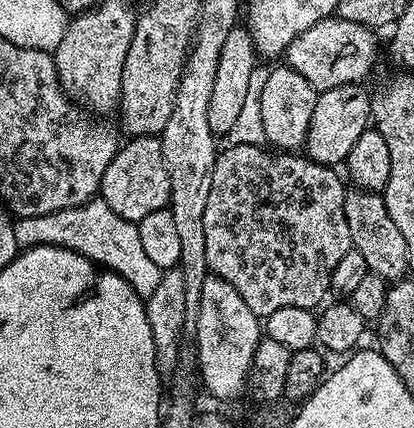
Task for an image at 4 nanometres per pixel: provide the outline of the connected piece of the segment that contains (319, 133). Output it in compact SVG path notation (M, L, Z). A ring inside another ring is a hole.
M363 84L343 85L323 90L317 96L306 142L306 156L309 161L333 167L343 166L347 162L354 142L362 136L362 131L366 131L373 124L373 94L367 93L364 88Z

